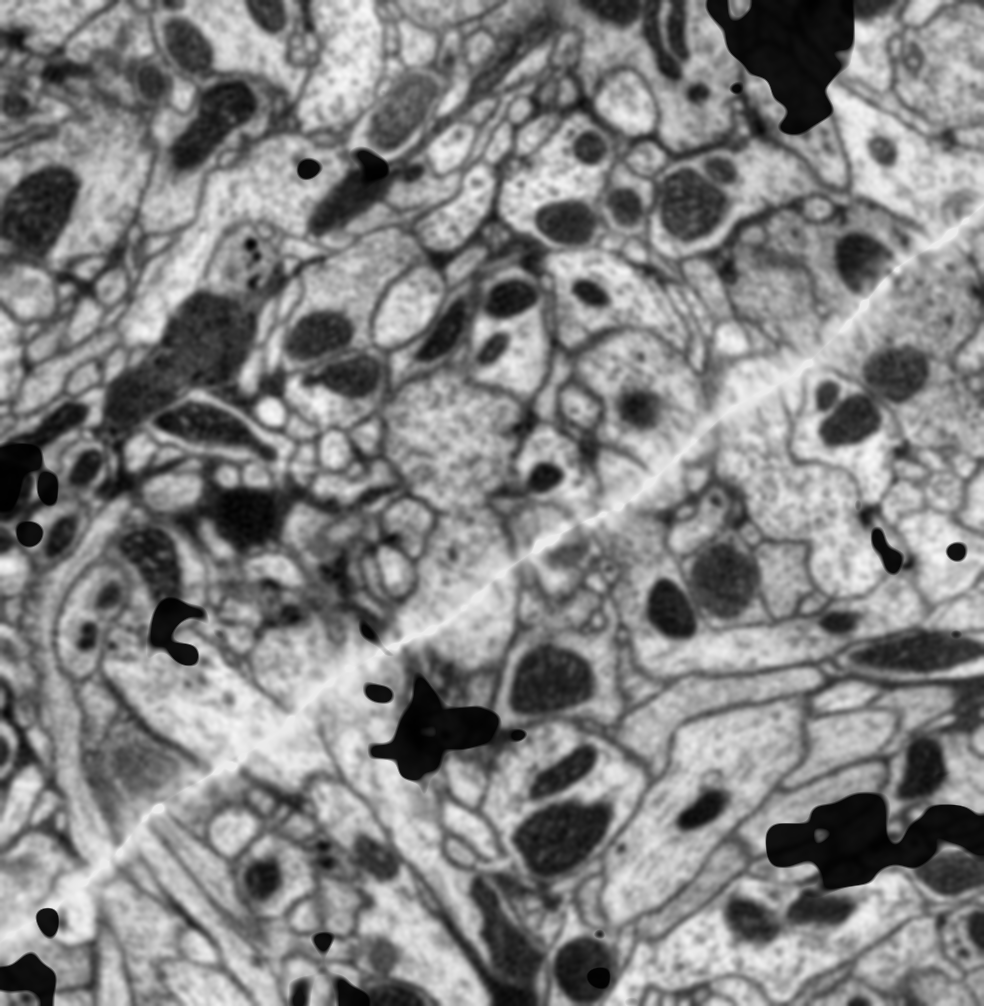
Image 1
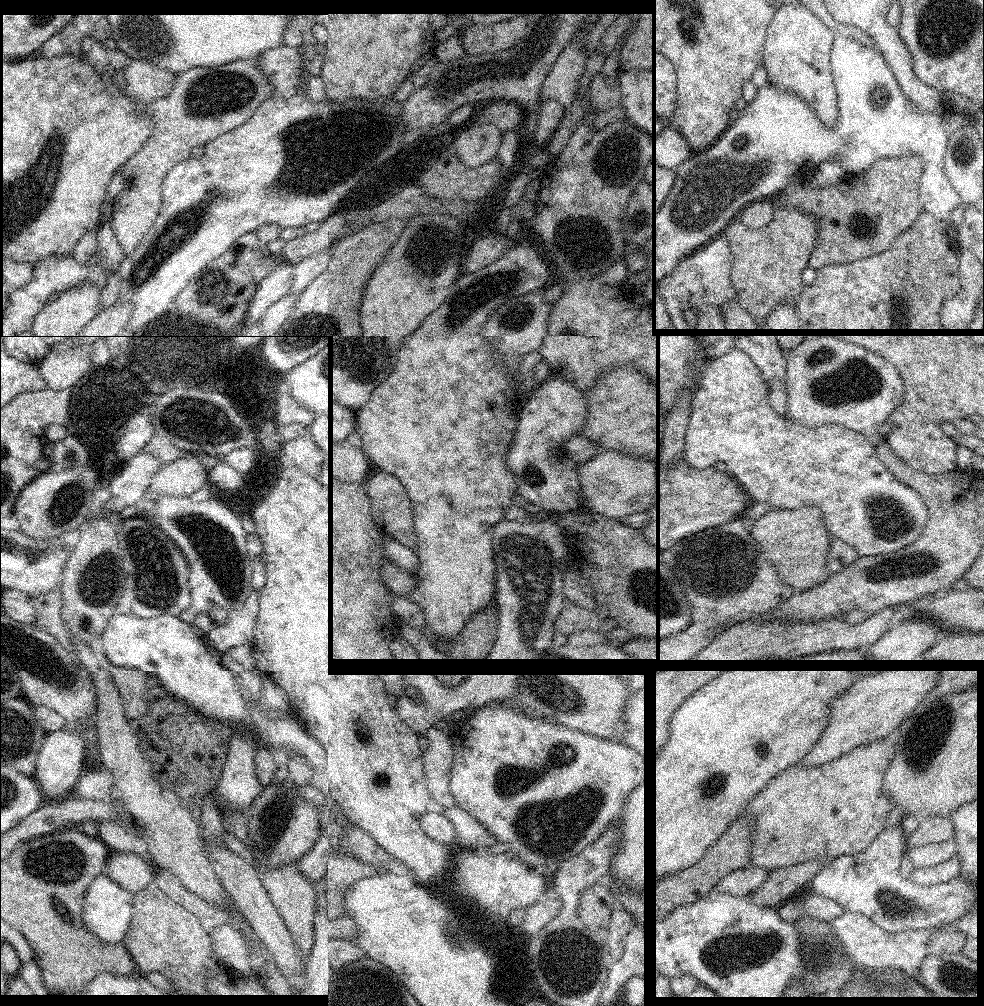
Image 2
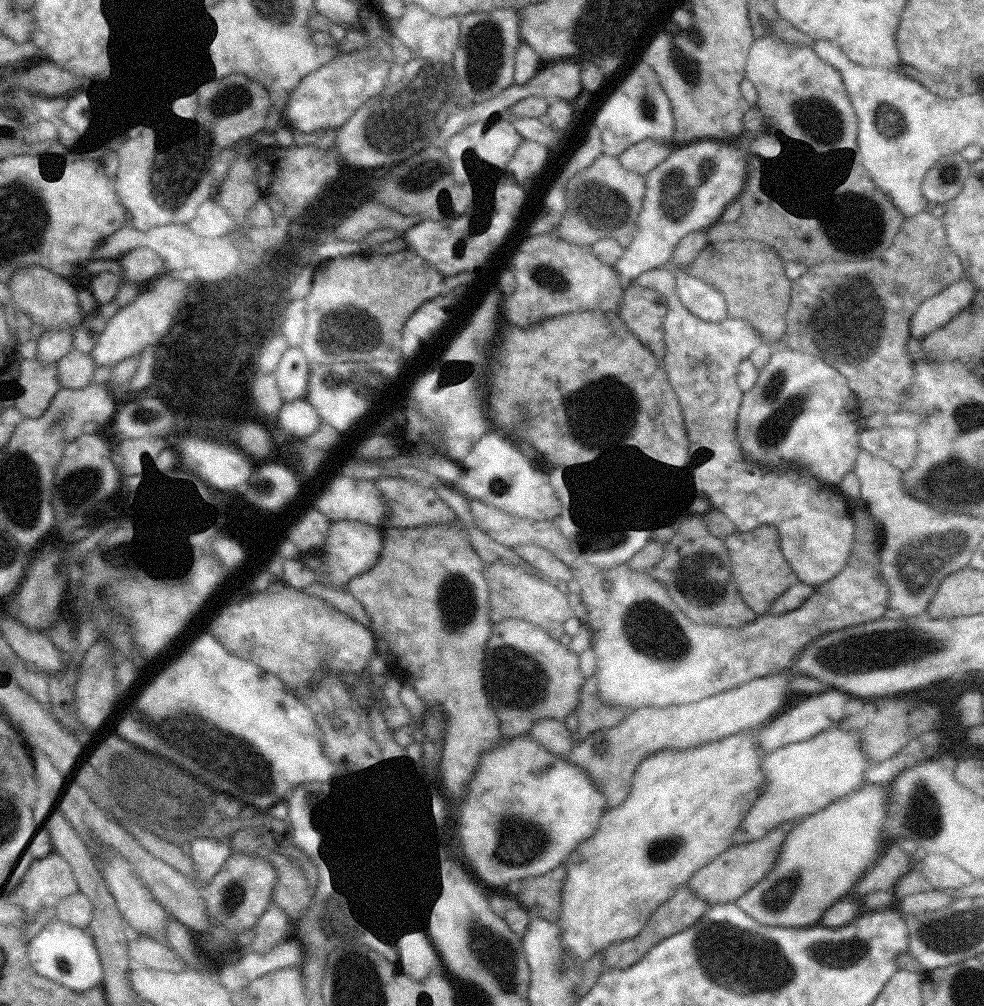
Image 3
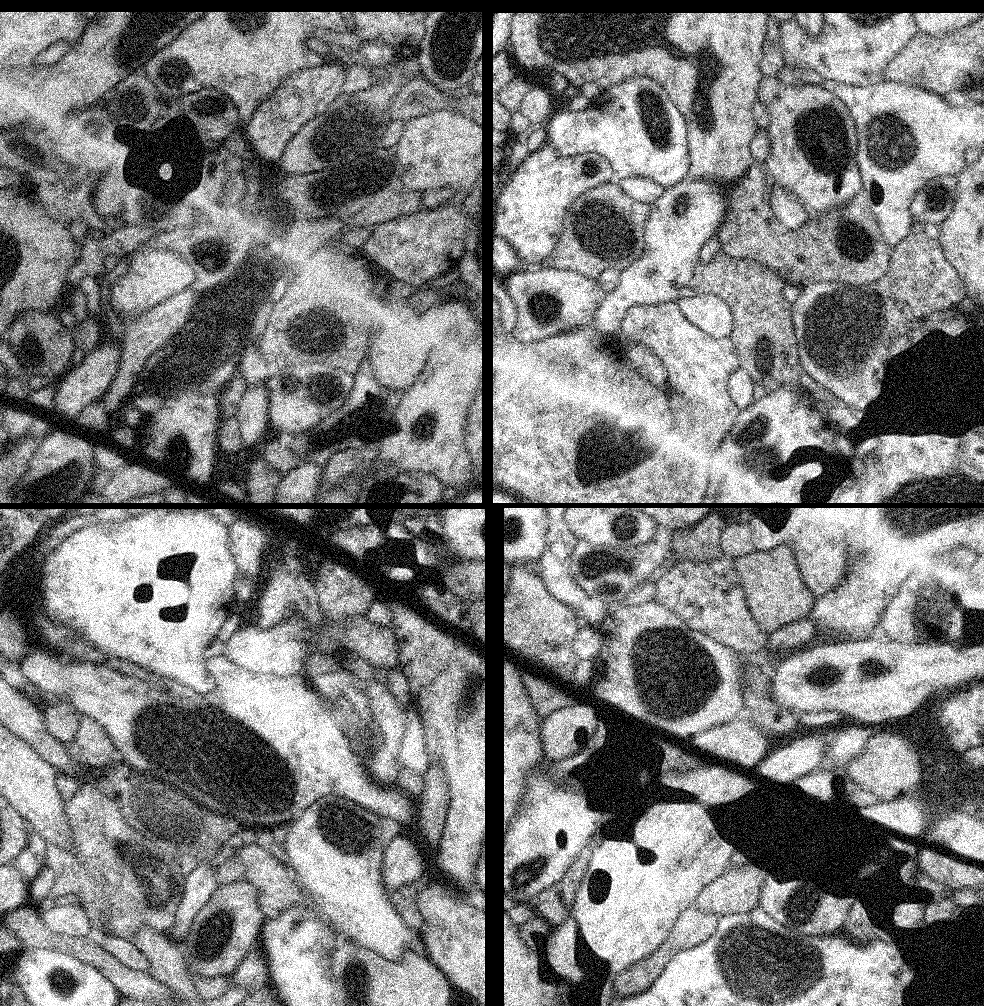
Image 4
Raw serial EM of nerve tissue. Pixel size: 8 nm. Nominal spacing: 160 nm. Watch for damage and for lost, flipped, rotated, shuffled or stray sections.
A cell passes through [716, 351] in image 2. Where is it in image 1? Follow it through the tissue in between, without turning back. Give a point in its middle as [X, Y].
[704, 278]

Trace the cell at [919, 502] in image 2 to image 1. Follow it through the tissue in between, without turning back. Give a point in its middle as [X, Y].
[816, 505]

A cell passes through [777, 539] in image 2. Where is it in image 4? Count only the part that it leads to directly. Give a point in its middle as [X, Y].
[777, 596]

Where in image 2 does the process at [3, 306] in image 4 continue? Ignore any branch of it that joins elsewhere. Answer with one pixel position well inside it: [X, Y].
[53, 132]

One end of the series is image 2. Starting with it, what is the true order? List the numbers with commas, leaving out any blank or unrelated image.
2, 1, 3, 4

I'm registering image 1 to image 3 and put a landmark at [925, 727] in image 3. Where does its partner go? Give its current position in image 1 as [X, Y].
[931, 715]

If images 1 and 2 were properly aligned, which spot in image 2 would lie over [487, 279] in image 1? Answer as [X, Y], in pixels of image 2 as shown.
[481, 295]

